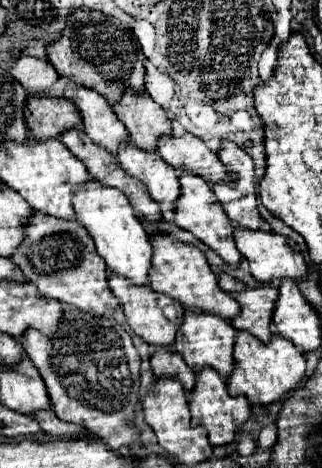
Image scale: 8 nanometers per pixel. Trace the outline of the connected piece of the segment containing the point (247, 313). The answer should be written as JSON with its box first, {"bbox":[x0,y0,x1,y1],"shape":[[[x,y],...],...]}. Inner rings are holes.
{"bbox":[231,285,279,343],"shape":[[[261,285],[257,289],[245,287],[235,295],[235,299],[241,303],[241,313],[231,321],[231,325],[255,335],[263,343],[269,343],[273,337],[271,321],[279,299],[279,289],[273,285]]]}

